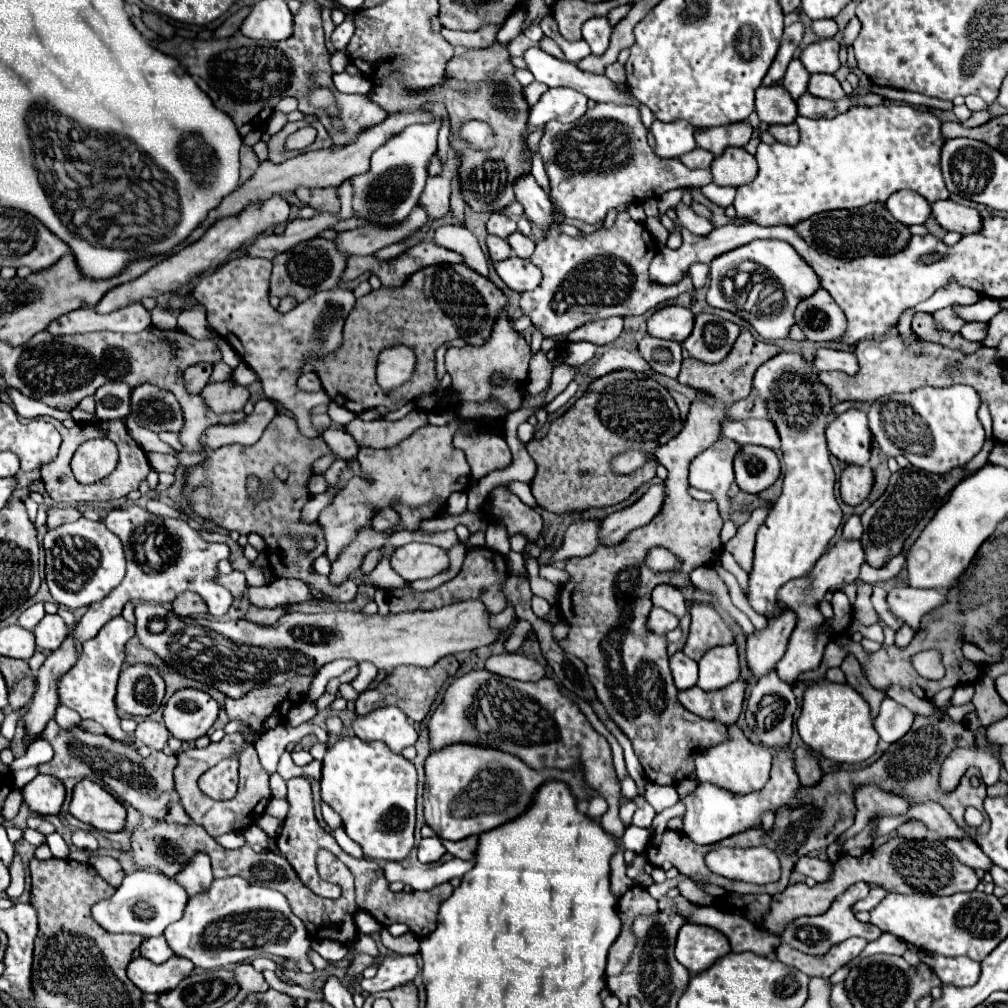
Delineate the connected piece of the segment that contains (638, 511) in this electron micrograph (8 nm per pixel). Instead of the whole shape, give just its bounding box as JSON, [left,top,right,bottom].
[598,484,664,546]

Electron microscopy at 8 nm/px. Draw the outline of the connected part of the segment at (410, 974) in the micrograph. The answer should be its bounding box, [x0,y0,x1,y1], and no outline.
[360,956,418,994]

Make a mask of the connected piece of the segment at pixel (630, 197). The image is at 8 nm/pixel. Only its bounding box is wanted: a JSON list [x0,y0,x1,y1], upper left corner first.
[540,102,712,224]

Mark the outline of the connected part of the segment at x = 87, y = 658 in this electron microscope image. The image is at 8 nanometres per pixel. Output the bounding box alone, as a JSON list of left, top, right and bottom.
[56,616,136,740]

